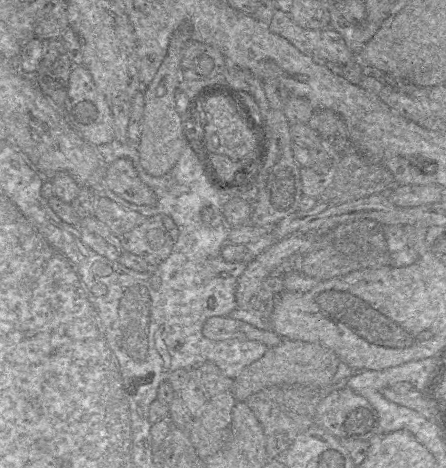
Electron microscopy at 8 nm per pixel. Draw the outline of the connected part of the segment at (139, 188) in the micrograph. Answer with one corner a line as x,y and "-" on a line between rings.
120,158
103,170
103,187
137,205
156,206
154,191
139,177
130,159

